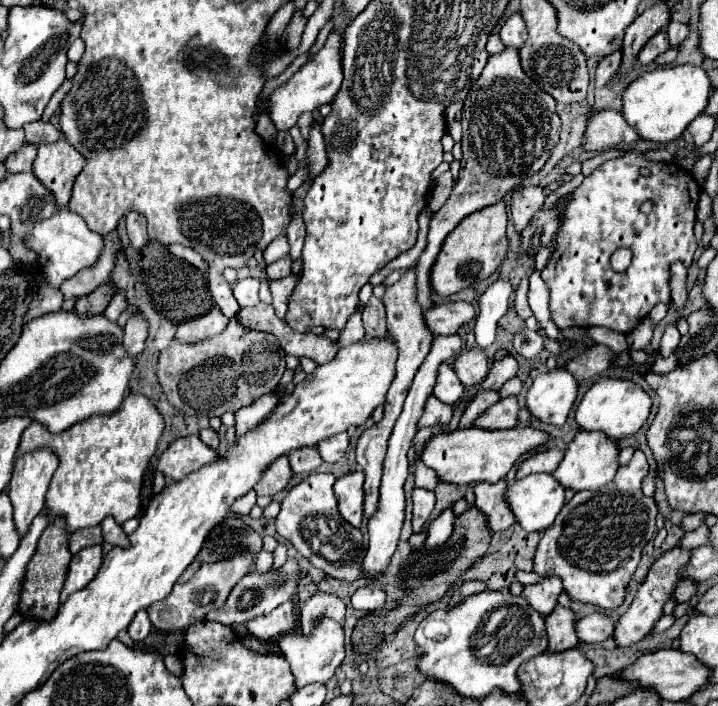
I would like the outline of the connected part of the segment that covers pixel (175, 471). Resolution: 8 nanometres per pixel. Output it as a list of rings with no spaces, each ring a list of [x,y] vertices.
[[[186,436],[174,440],[158,458],[158,470],[172,478],[182,480],[190,472],[200,470],[204,464],[210,464],[210,460],[216,460],[218,454],[208,448],[198,436]]]

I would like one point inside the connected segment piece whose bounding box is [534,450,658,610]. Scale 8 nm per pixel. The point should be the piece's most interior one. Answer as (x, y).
(594, 545)

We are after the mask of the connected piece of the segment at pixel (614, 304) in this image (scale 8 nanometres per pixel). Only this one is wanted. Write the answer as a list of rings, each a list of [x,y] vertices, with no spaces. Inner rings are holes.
[[[634,150],[604,162],[590,176],[586,176],[584,182],[572,194],[568,194],[566,202],[562,204],[562,224],[556,232],[552,256],[542,270],[542,278],[550,288],[550,320],[562,330],[574,326],[606,326],[622,334],[632,332],[658,302],[670,300],[670,262],[682,260],[686,266],[692,262],[696,252],[694,222],[698,198],[700,186],[688,170],[676,162],[652,162],[642,152]],[[644,168],[650,170],[650,176],[644,176]],[[646,200],[654,204],[650,214],[642,214],[638,210]],[[618,248],[630,248],[634,252],[632,264],[626,272],[614,272],[610,268],[610,256]]]

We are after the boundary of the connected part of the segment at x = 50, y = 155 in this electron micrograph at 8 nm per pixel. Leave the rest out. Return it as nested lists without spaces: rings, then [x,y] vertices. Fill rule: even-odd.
[[[66,140],[40,144],[34,160],[34,176],[52,192],[56,206],[68,206],[74,178],[86,164],[86,158],[76,152]]]

